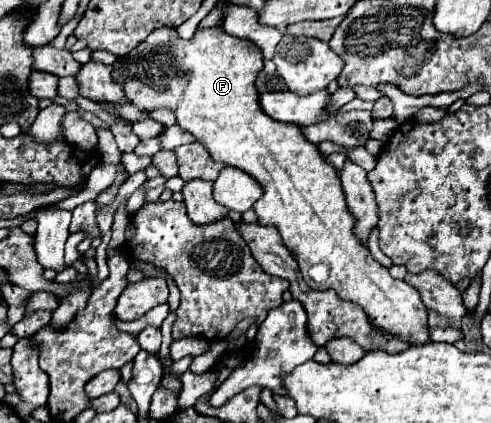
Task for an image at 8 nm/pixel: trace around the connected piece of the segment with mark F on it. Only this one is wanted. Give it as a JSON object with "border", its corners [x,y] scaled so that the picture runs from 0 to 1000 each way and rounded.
{"border":[[[405,64],[385,97],[365,92],[356,69],[320,69],[271,125],[246,135],[230,154],[230,187],[242,201],[255,201],[255,225],[279,258],[295,262],[348,253],[360,272],[365,300],[393,314],[426,352],[438,381],[483,395],[532,433],[536,466],[515,485],[519,504],[527,508],[527,527],[556,532],[568,546],[580,584],[601,598],[609,641],[633,683],[674,678],[690,693],[695,707],[735,721],[760,768],[772,778],[813,797],[837,797],[845,816],[870,811],[870,730],[853,693],[825,664],[800,660],[792,641],[756,608],[752,589],[727,570],[719,556],[719,508],[703,485],[703,461],[686,404],[662,381],[646,343],[621,333],[609,296],[564,291],[532,267],[532,248],[523,243],[523,210],[515,210],[532,154],[536,130],[523,106],[515,106],[507,92],[462,83],[454,69]]]}

